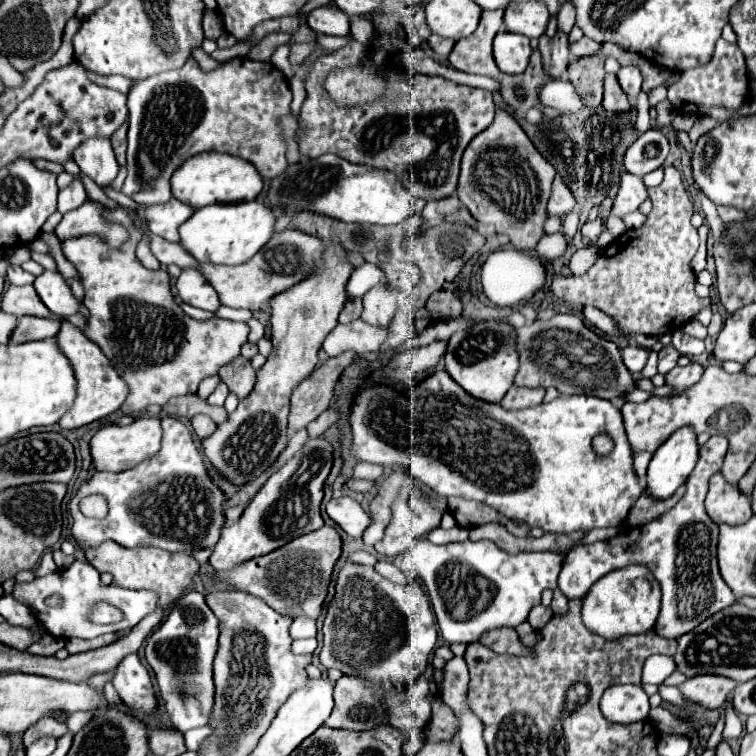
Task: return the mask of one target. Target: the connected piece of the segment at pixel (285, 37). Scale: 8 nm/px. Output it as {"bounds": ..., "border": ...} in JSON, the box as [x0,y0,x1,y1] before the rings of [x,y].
{"bounds":[249,34,289,62],"border":[[[269,34],[265,36],[251,52],[249,52],[249,58],[251,60],[259,60],[259,62],[269,62],[273,50],[279,46],[279,44],[287,44],[289,42],[289,34]]]}

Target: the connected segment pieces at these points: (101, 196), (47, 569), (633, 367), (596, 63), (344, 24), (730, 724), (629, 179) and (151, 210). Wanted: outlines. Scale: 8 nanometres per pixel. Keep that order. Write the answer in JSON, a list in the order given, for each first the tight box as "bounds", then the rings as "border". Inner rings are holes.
[{"bounds":[79,172,117,208],"border":[[[79,172],[79,178],[81,178],[81,182],[85,184],[85,190],[87,190],[87,196],[89,196],[89,200],[97,200],[97,202],[103,202],[103,204],[109,204],[111,208],[115,208],[117,204],[113,202],[113,200],[109,200],[107,196],[105,196],[105,192],[85,174],[85,172]]]},{"bounds":[35,552,57,578],"border":[[[47,552],[47,554],[43,556],[43,560],[41,560],[41,564],[37,566],[35,576],[37,576],[37,578],[43,578],[43,576],[49,576],[49,574],[53,574],[53,572],[57,572],[57,564],[55,564],[55,560],[53,560],[53,554]]]},{"bounds":[621,346,649,372],"border":[[[625,346],[621,350],[621,356],[625,360],[625,366],[631,370],[631,372],[641,372],[643,366],[647,364],[647,358],[649,358],[649,352],[639,348],[639,346]]]},{"bounds":[567,44,609,108],"border":[[[603,44],[601,52],[595,56],[583,56],[567,66],[569,82],[575,86],[583,106],[597,108],[603,102],[603,78],[605,78],[605,58],[609,56],[609,48]]]},{"bounds":[307,4,351,36],"border":[[[335,4],[321,6],[309,12],[307,22],[315,34],[329,34],[329,36],[349,36],[351,32],[351,18],[339,10]]]},{"bounds":[723,700,743,740],"border":[[[727,700],[725,704],[725,730],[723,730],[723,740],[731,740],[731,738],[739,738],[743,732],[743,724],[735,714],[733,702]]]},{"bounds":[611,174,649,218],"border":[[[625,174],[623,180],[621,180],[621,188],[619,188],[617,196],[615,196],[611,214],[617,216],[617,218],[623,218],[623,216],[635,212],[639,208],[639,204],[643,200],[647,200],[647,198],[649,198],[647,188],[641,182],[641,178],[637,178],[633,174]]]},{"bounds":[145,200,195,242],"border":[[[171,200],[169,204],[155,204],[147,206],[145,218],[149,226],[153,228],[153,234],[169,240],[169,242],[179,242],[179,226],[191,218],[195,210],[189,204],[183,204],[179,200]]]}]

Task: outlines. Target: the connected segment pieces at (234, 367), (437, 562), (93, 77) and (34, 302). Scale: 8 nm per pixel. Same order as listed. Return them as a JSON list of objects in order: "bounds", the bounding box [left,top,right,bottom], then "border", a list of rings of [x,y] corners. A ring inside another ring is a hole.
[{"bounds":[219,356,257,400],"border":[[[239,356],[239,360],[233,360],[233,364],[225,364],[225,368],[221,368],[219,378],[221,378],[221,382],[227,384],[229,392],[233,392],[239,400],[243,400],[251,394],[257,374],[251,368],[249,360]]]},{"bounds":[393,540,563,644],"border":[[[419,540],[393,562],[403,572],[407,572],[407,564],[415,564],[417,576],[427,584],[431,606],[445,642],[471,644],[487,630],[517,628],[527,622],[531,608],[541,602],[541,592],[545,588],[557,588],[563,558],[557,552],[509,554],[491,540],[465,540],[443,546]]]},{"bounds":[87,70,133,94],"border":[[[87,70],[87,78],[93,84],[97,84],[97,86],[107,86],[107,88],[113,88],[113,90],[121,90],[123,94],[127,94],[129,92],[129,86],[133,84],[133,82],[125,80],[123,76],[97,76],[97,74],[93,74],[89,70]]]},{"bounds":[1,286,51,318],"border":[[[9,286],[9,290],[3,294],[1,308],[3,312],[9,312],[15,316],[25,316],[25,314],[41,316],[41,318],[51,316],[49,308],[45,308],[45,304],[41,302],[33,286]]]}]

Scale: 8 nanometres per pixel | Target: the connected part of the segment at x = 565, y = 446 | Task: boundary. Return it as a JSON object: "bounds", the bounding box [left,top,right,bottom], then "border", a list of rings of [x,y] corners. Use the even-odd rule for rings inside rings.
{"bounds":[341,358,641,532],"border":[[[361,358],[357,362],[353,362],[351,366],[347,366],[341,374],[341,386],[343,390],[351,392],[351,414],[349,414],[349,426],[351,426],[351,454],[357,462],[369,462],[369,464],[379,464],[379,466],[387,466],[391,470],[403,470],[407,472],[411,478],[419,480],[421,484],[425,484],[429,490],[433,490],[439,498],[449,498],[449,496],[459,496],[459,498],[467,498],[467,500],[479,500],[491,508],[495,508],[497,512],[501,512],[503,516],[511,518],[511,520],[521,520],[529,526],[537,526],[543,528],[545,532],[575,532],[575,530],[591,530],[591,528],[609,528],[609,526],[619,526],[625,522],[629,508],[633,506],[633,502],[639,498],[641,494],[641,486],[639,480],[633,472],[633,456],[631,456],[631,448],[625,436],[625,428],[623,428],[623,418],[621,418],[621,410],[609,402],[609,400],[601,400],[601,398],[593,398],[593,396],[565,396],[561,394],[559,398],[555,398],[549,404],[539,404],[533,408],[523,408],[523,410],[505,410],[501,404],[493,404],[493,402],[485,402],[479,400],[471,394],[467,394],[445,370],[437,370],[433,374],[429,374],[427,378],[423,378],[421,382],[417,382],[415,386],[407,388],[403,384],[397,386],[383,386],[379,382],[371,382],[371,386],[367,384],[367,370],[369,370],[369,360]],[[597,434],[609,434],[613,438],[615,448],[605,454],[599,456],[593,450],[593,438]]]}

